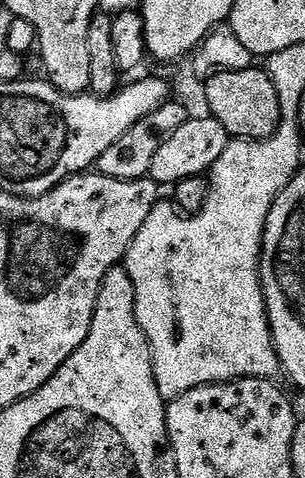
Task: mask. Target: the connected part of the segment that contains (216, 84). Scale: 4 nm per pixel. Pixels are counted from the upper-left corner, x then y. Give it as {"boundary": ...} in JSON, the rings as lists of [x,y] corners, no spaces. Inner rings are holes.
{"boundary":[[[253,66],[233,72],[216,72],[203,85],[204,96],[208,99],[207,111],[213,120],[222,122],[229,137],[237,140],[265,140],[276,132],[280,124],[278,90],[270,82],[267,71]]]}

